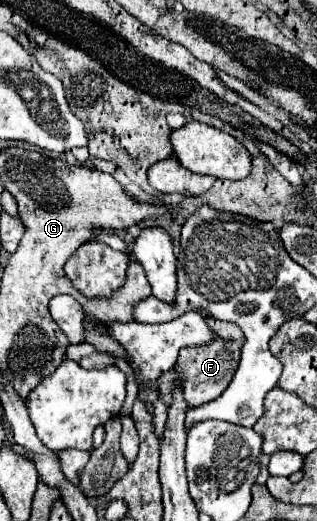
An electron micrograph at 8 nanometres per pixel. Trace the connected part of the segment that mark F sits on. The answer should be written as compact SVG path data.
M211 318L209 326L215 330L215 334L219 334L215 344L182 347L177 364L175 364L175 368L183 372L183 392L185 392L185 402L189 408L211 402L225 392L225 388L229 386L229 382L237 370L241 346L245 342L243 336L239 336L239 338L233 336L233 324L229 324L229 322L217 322L215 318Z

